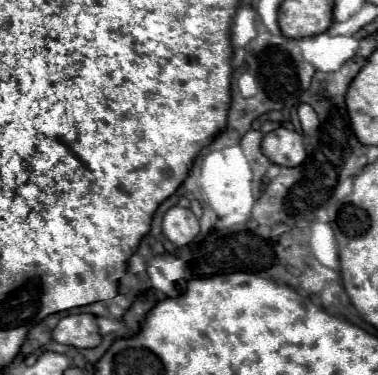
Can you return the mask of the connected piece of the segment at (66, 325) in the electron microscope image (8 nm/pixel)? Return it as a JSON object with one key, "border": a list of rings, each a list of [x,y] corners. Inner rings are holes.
{"border":[[[68,315],[60,319],[56,329],[52,331],[52,339],[62,345],[86,349],[86,347],[98,347],[102,335],[98,331],[94,315]]]}

